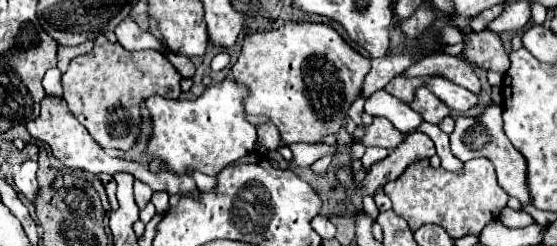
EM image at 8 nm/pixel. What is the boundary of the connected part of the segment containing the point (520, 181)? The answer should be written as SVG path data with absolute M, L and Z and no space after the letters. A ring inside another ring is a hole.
M491 104L479 118L457 118L455 122L455 130L451 132L451 152L461 160L461 162L469 162L473 158L487 158L493 162L495 170L497 170L497 180L499 186L509 194L515 196L517 200L521 200L523 206L529 204L531 198L527 198L527 170L525 170L525 162L523 162L523 154L519 154L515 150L515 146L509 142L509 138L503 132L503 118L501 118L501 108L497 104Z

